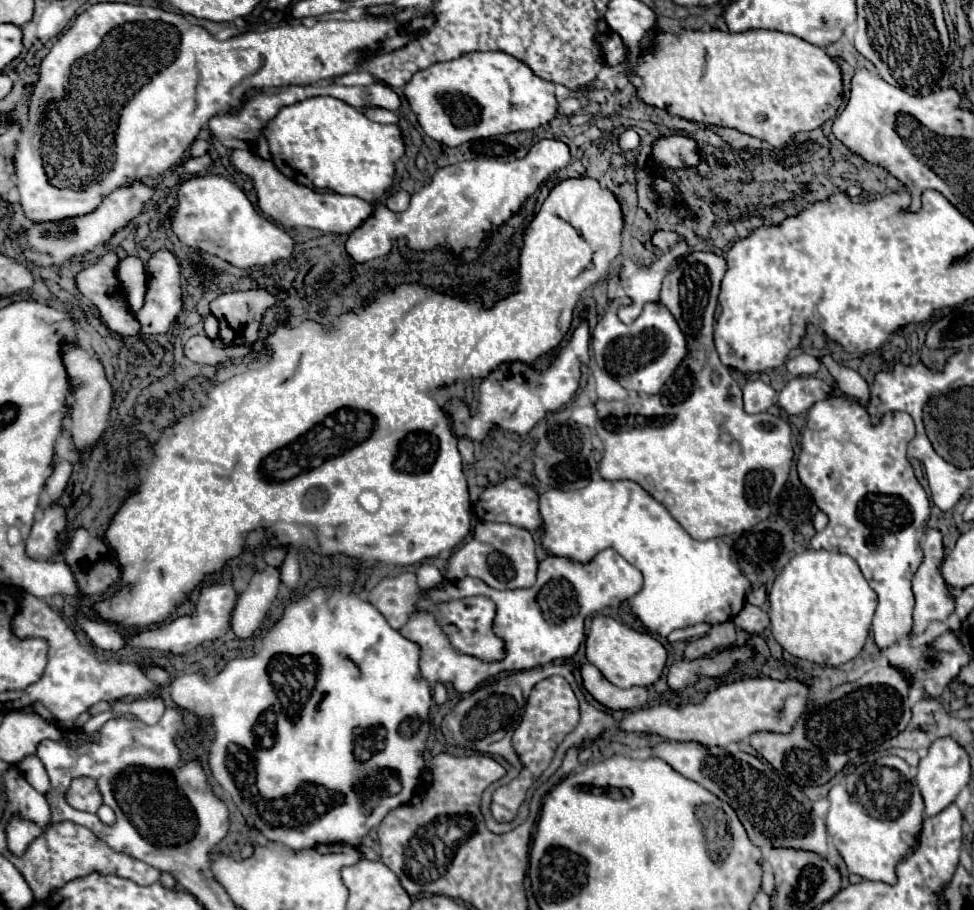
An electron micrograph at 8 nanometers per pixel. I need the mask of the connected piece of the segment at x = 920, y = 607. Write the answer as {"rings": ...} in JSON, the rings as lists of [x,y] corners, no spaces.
{"rings":[[[927,530],[925,544],[923,544],[923,562],[919,564],[915,576],[913,576],[913,594],[915,594],[915,612],[913,612],[913,636],[923,634],[925,626],[931,620],[943,622],[947,616],[955,610],[953,596],[949,594],[949,588],[941,576],[941,562],[943,562],[943,536],[939,530]]]}

